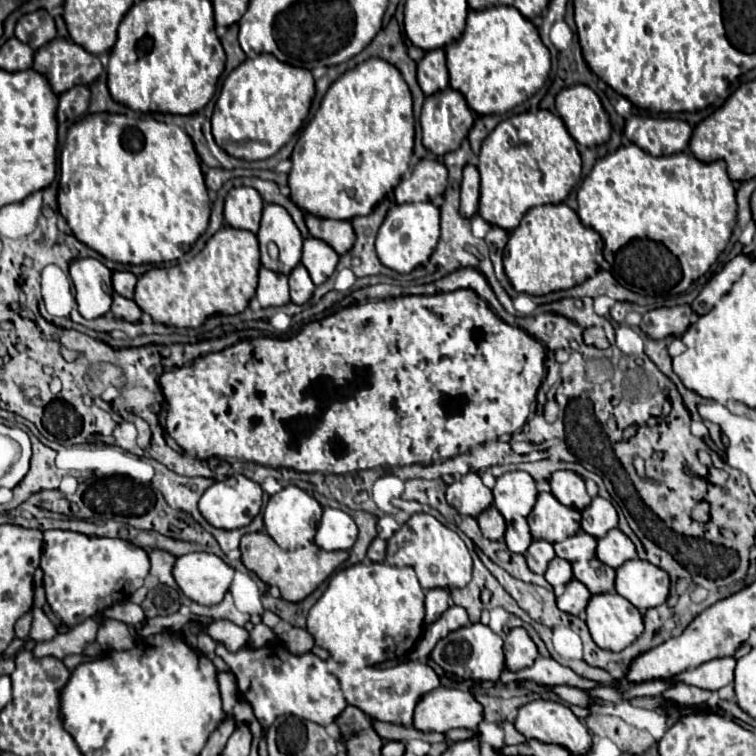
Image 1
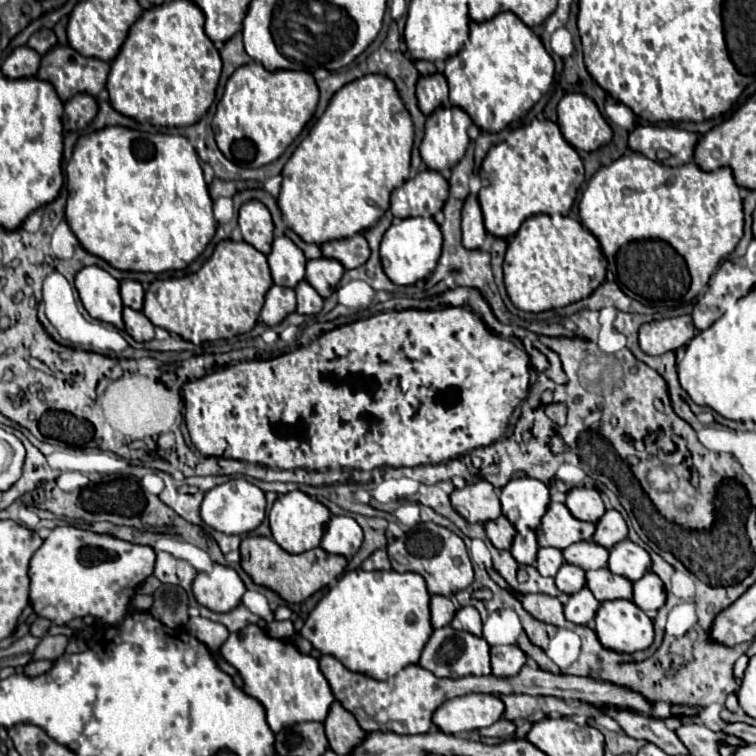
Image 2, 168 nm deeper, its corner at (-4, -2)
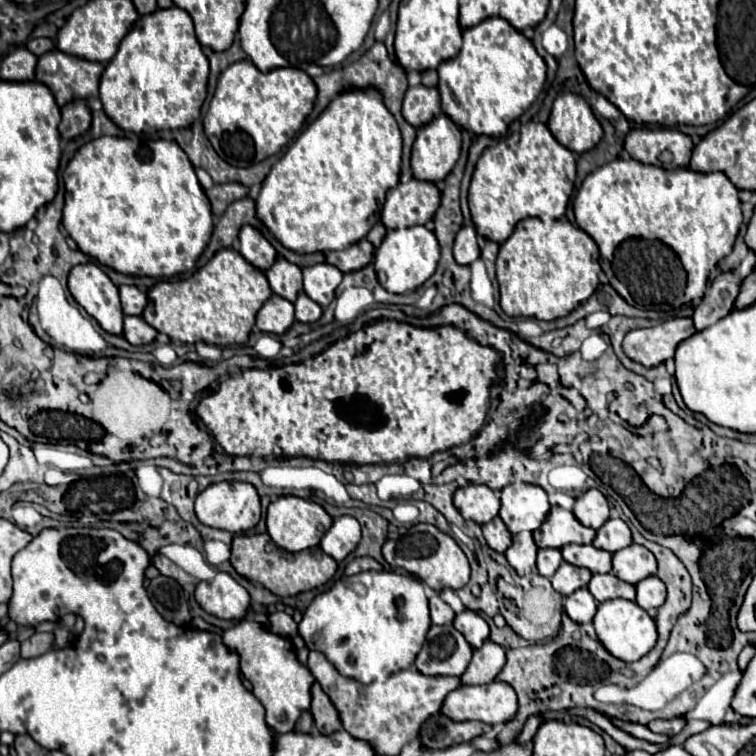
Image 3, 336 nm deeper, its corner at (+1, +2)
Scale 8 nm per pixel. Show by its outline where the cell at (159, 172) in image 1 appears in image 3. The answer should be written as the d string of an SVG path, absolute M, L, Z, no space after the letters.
M103 135L77 149L65 167L63 181L63 227L83 253L95 257L101 265L107 265L119 273L139 277L173 277L193 269L197 257L209 243L213 231L211 205L197 181L187 153L175 141L131 141Z

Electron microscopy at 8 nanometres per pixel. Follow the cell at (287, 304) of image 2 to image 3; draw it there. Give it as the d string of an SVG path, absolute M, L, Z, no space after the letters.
M271 295L263 307L257 313L257 329L263 333L273 333L273 335L281 335L285 333L291 323L295 321L295 313L293 313L293 303L287 301L285 297L279 295Z

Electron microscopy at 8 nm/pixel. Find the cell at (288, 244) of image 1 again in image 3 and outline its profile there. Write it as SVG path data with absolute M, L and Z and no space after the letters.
M277 257L277 261L265 271L269 285L273 289L273 293L295 301L297 293L303 289L303 281L301 281L301 267L297 267L295 263L289 263L283 257Z

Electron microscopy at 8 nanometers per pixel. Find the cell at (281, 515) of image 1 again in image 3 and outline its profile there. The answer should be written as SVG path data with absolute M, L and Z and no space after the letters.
M295 495L275 497L267 509L267 533L285 551L289 551L289 549L303 551L303 549L319 545L319 541L325 535L325 531L329 529L331 521L333 519L327 515L327 511L321 505L295 497Z

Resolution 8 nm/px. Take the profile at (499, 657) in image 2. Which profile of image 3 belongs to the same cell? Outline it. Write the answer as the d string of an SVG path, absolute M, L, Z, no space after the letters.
M485 641L481 649L473 651L473 659L469 663L469 669L461 675L461 681L465 685L485 685L495 681L499 671L505 667L507 655L505 649L493 641Z

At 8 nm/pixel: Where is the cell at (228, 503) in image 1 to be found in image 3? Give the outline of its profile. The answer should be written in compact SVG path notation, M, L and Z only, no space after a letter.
M243 481L213 483L197 495L195 513L197 513L197 519L207 527L215 527L215 529L231 531L231 533L245 533L251 527L255 527L261 519L259 493L251 483L243 483Z

